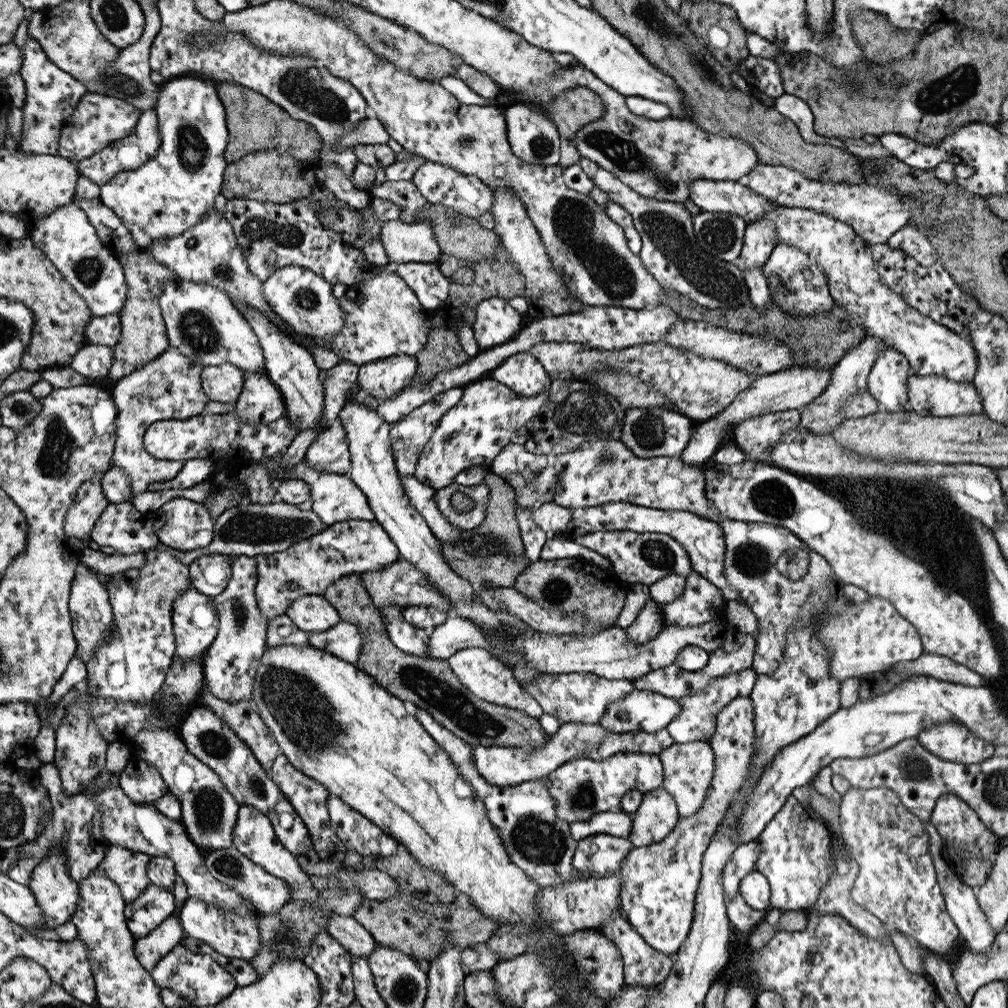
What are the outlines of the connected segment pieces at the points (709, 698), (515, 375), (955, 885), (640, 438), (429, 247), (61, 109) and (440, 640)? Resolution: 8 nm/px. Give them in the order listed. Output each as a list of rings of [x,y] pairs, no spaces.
[[[746,669],[722,676],[722,678],[714,678],[714,681],[710,681],[710,686],[706,686],[706,690],[700,690],[698,694],[678,699],[682,712],[667,726],[670,737],[677,744],[710,740],[716,734],[717,714],[722,711],[724,706],[732,703],[732,700],[736,700],[740,696],[748,698],[752,694],[756,680],[758,680],[758,674],[754,670]]]
[[[529,351],[509,356],[489,377],[525,397],[536,396],[554,385],[543,364]]]
[[[946,875],[944,880],[938,881],[946,910],[966,943],[964,947],[974,954],[982,955],[994,946],[998,934],[988,924],[984,911],[980,910],[976,890],[963,884],[954,875]]]
[[[624,408],[621,431],[618,438],[638,458],[676,457],[686,448],[692,436],[695,422],[675,409]]]
[[[399,219],[382,220],[380,238],[392,263],[438,262],[442,252],[430,220],[406,224]]]
[[[27,38],[24,49],[24,62],[20,75],[25,82],[25,101],[21,111],[23,125],[19,149],[30,154],[59,154],[59,138],[62,127],[70,120],[74,109],[87,87],[67,72],[60,70],[48,60],[44,49],[35,38]]]
[[[450,617],[430,630],[428,657],[447,660],[455,652],[468,648],[485,648],[491,642],[482,627],[462,617]]]

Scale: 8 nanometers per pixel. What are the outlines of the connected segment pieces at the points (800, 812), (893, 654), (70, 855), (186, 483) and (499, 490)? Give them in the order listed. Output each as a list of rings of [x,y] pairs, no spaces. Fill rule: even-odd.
[[[790,795],[780,812],[764,827],[756,839],[759,844],[755,867],[766,876],[770,885],[770,907],[798,911],[816,904],[822,887],[835,872],[830,852],[831,831],[794,797]]]
[[[865,596],[864,600],[849,603],[845,614],[835,614],[819,627],[819,641],[831,652],[828,670],[834,680],[840,682],[848,678],[858,678],[862,674],[884,672],[896,663],[914,661],[923,653],[923,644],[918,631],[903,616],[897,613],[894,605],[886,598]]]
[[[43,763],[38,771],[41,783],[50,792],[50,799],[53,800],[54,815],[38,838],[21,845],[21,852],[7,874],[10,878],[29,886],[34,868],[40,865],[49,850],[52,847],[62,847],[67,856],[69,874],[79,883],[79,880],[86,878],[98,868],[105,857],[105,850],[109,847],[103,835],[101,815],[96,810],[96,804],[92,802],[88,789],[82,791],[81,794],[66,795],[61,787],[59,772],[53,763]]]
[[[190,459],[185,461],[185,468],[176,477],[162,482],[153,482],[152,485],[149,485],[148,490],[150,492],[158,492],[160,490],[168,490],[168,488],[174,488],[174,490],[192,488],[195,484],[206,481],[215,468],[214,459]]]
[[[492,472],[484,477],[483,483],[488,487],[487,518],[479,527],[462,531],[461,537],[448,544],[439,541],[444,560],[450,568],[472,584],[490,582],[498,587],[512,587],[516,577],[532,562],[525,559],[518,521],[515,517],[517,493],[504,478]]]

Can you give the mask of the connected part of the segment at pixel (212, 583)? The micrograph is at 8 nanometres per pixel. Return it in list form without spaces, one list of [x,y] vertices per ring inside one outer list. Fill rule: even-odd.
[[[207,554],[189,564],[190,579],[194,589],[211,597],[218,596],[228,586],[232,556]]]

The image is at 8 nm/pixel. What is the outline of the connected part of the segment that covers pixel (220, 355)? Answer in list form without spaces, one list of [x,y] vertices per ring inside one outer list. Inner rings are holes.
[[[177,277],[165,284],[160,305],[169,332],[169,342],[177,346],[182,354],[197,358],[204,368],[230,362],[241,367],[245,374],[266,373],[264,348],[260,339],[225,291],[210,283]]]

